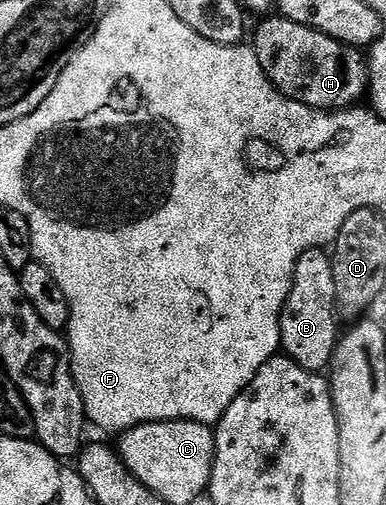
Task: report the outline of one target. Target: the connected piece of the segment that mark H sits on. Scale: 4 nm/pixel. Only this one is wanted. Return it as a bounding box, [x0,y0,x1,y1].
[254,16,368,112]

